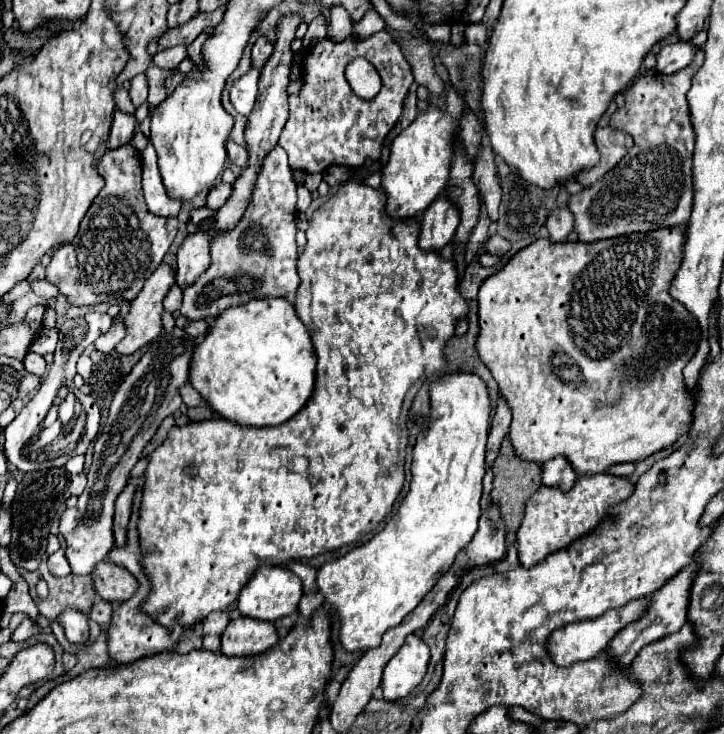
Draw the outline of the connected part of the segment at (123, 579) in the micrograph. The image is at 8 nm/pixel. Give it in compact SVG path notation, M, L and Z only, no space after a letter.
M100 561L90 577L94 591L110 603L130 599L130 595L136 591L136 579L124 567L118 567L110 561Z

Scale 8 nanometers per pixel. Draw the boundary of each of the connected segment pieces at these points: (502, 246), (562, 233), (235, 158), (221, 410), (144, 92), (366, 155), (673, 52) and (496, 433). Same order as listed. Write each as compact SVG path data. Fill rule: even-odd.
M490 237L490 239L486 241L486 251L488 251L488 253L504 255L508 249L510 249L510 243L508 243L506 239L502 239L502 237Z
M566 207L564 209L554 209L548 215L546 227L550 231L550 241L566 241L568 233L574 227L574 217L572 217L572 213Z
M228 139L226 141L226 151L228 151L228 159L232 161L232 163L236 163L238 167L246 167L246 163L248 163L248 153L246 153L246 149L244 147L240 147L238 143L234 143L232 139Z
M266 297L222 311L208 329L202 343L196 345L190 361L190 385L222 419L242 427L270 427L294 417L308 401L314 389L316 355L304 323L296 319L292 303Z
M136 75L132 79L132 85L130 85L130 99L134 103L134 107L140 107L148 97L148 83L146 83L146 75Z
M378 31L368 39L350 35L340 43L322 39L306 49L302 63L302 89L298 95L288 95L290 117L278 141L288 153L290 167L304 173L322 173L332 165L360 167L366 159L378 161L382 155L382 141L402 115L404 99L412 81L414 75L388 31ZM356 57L366 57L382 77L382 89L370 101L356 97L344 77L346 65Z
M690 43L666 45L656 55L656 71L664 73L664 75L672 75L672 73L688 67L694 53L696 53L696 47L692 47Z
M500 397L498 409L496 409L496 415L492 421L492 429L488 435L488 445L486 445L486 467L492 467L494 459L498 457L500 443L508 435L508 429L510 429L510 407L504 401L504 397Z

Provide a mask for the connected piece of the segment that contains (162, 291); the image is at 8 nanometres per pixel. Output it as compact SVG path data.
M160 265L152 277L144 283L136 299L130 301L130 313L124 317L126 337L116 345L116 353L132 355L142 345L154 341L162 331L160 315L164 311L162 299L174 283L174 271L168 265Z

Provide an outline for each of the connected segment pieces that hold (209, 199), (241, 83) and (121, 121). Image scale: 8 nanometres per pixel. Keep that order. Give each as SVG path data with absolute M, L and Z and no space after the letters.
M218 181L218 183L210 189L210 193L206 195L206 207L208 207L208 209L218 209L218 207L228 199L228 193L232 193L232 185Z
M252 69L244 77L240 77L230 89L230 103L240 115L248 115L248 111L252 111L252 103L256 103L258 75L260 71Z
M116 109L114 113L114 121L112 121L112 129L110 129L110 139L108 139L108 147L120 147L124 143L128 143L132 139L136 131L136 119L134 115L126 115L122 111Z

